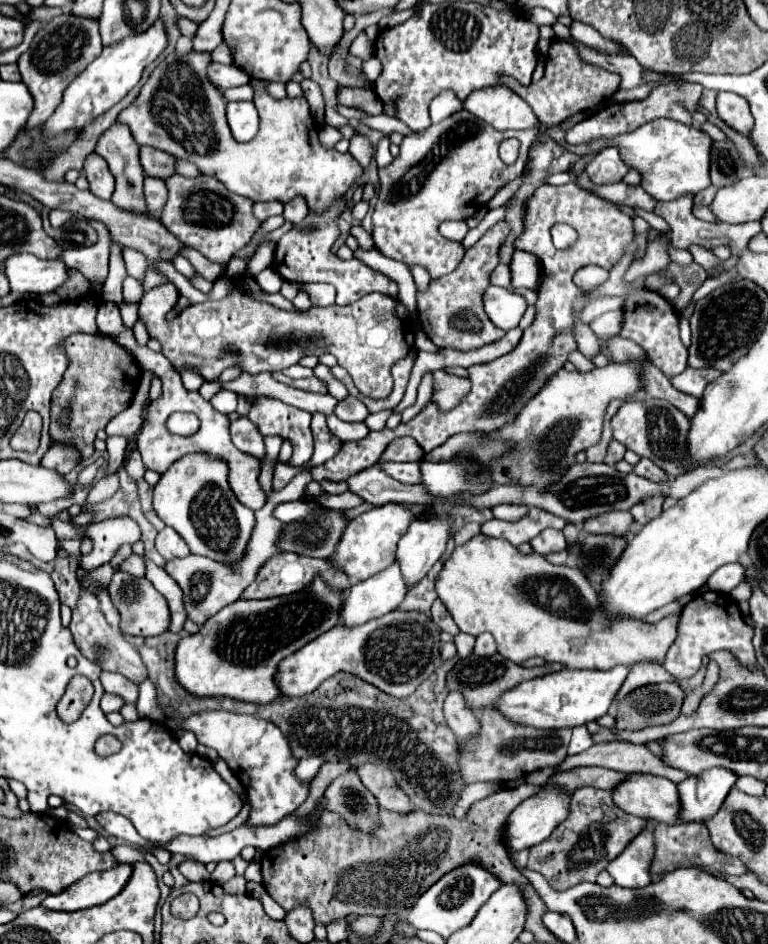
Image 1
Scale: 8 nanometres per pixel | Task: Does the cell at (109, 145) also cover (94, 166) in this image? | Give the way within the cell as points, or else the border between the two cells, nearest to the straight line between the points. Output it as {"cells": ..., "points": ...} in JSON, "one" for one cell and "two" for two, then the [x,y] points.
{"cells":"two","points":[[95,153],[99,153],[108,163],[110,172],[112,172],[115,178],[115,190],[110,201]]}

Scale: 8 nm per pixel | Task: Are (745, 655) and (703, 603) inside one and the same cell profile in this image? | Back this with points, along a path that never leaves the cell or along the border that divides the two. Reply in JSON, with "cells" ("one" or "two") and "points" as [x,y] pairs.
{"cells":"one","points":[[735,649],[720,642]]}

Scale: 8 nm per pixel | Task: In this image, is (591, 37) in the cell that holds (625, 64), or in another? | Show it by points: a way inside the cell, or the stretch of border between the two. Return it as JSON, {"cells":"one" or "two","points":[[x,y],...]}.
{"cells":"two","points":[[588,46],[591,46],[592,48],[595,48],[599,51],[604,51],[608,54],[621,54],[623,51]]}

